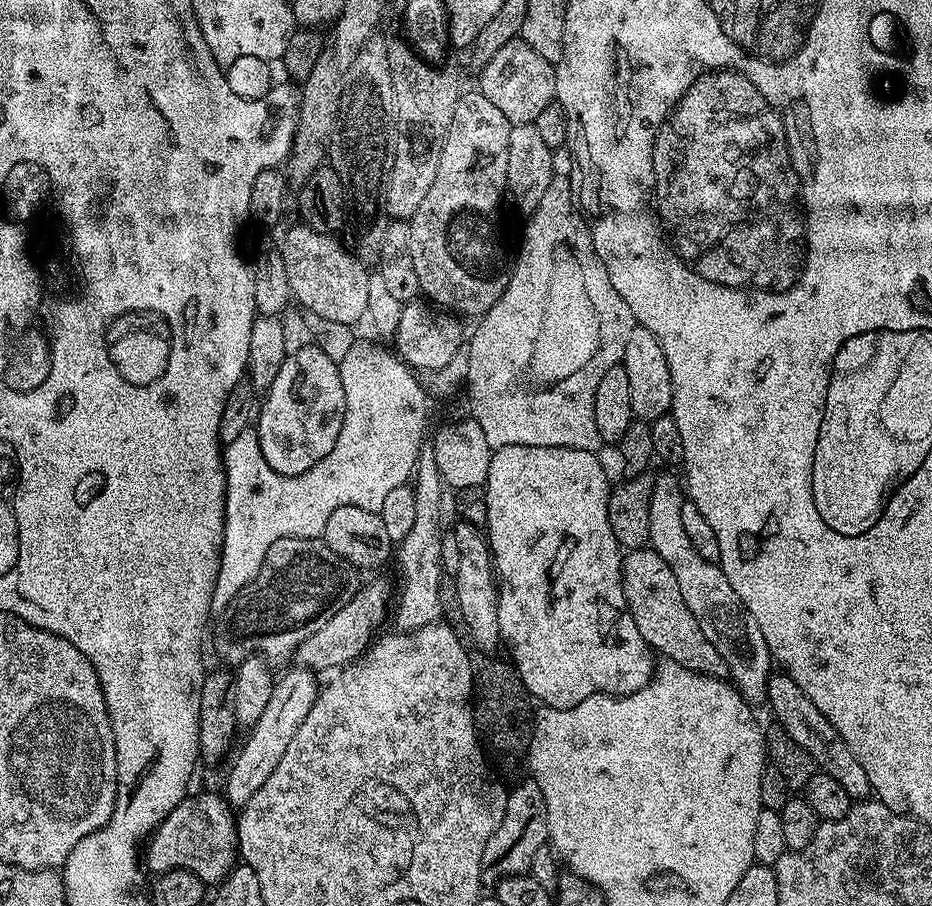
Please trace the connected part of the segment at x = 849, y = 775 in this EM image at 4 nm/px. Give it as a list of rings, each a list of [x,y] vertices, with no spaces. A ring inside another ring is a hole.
[[[787,674],[769,676],[766,704],[772,707],[772,712],[776,715],[775,723],[784,728],[786,734],[790,734],[794,742],[798,742],[798,746],[805,748],[810,758],[814,758],[817,769],[837,780],[854,802],[863,802],[873,795],[870,778],[866,778],[862,762],[858,762],[858,758],[850,754],[850,746],[846,746],[830,718],[826,718],[826,714],[822,714],[822,710],[818,710],[818,706],[814,706],[810,698],[806,698],[806,690],[802,690],[802,686],[794,682],[794,678]]]

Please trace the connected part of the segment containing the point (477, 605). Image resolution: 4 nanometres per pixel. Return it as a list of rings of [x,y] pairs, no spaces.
[[[463,522],[457,523],[454,531],[457,536],[458,553],[461,559],[458,570],[454,575],[456,581],[456,600],[460,603],[460,616],[472,635],[472,640],[477,644],[479,651],[484,654],[492,654],[497,650],[496,644],[501,643],[500,627],[498,626],[498,606],[496,605],[496,593],[498,581],[494,575],[492,562],[492,550],[488,547],[485,533]]]

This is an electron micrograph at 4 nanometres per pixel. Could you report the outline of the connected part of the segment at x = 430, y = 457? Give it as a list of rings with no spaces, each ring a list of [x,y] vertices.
[[[424,446],[420,450],[414,471],[414,526],[406,538],[398,541],[394,552],[395,563],[400,563],[400,593],[394,596],[394,612],[396,608],[395,627],[400,630],[415,630],[435,624],[440,616],[440,578],[442,579],[440,555],[442,554],[442,527],[440,528],[440,499],[446,493],[446,485],[438,474],[438,462],[434,462],[434,450],[431,446]]]

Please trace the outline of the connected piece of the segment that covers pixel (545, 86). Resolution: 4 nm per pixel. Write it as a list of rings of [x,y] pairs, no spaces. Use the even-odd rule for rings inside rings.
[[[519,38],[506,42],[490,62],[486,62],[484,68],[479,69],[480,84],[478,90],[502,114],[506,114],[509,124],[535,124],[538,114],[546,110],[556,100],[556,70],[554,65],[546,62],[542,54],[530,50],[525,40]]]

